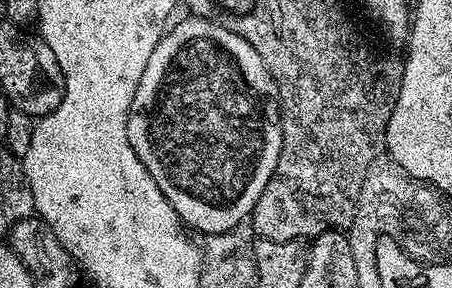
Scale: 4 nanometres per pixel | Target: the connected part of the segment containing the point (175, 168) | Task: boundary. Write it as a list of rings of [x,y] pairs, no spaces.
[[[186,17],[181,19],[176,26],[174,23],[164,33],[163,39],[157,44],[157,48],[153,48],[153,56],[149,56],[149,64],[145,64],[141,84],[137,84],[137,92],[133,96],[133,104],[129,108],[127,135],[133,152],[137,152],[141,164],[145,164],[149,176],[153,176],[153,180],[157,180],[157,188],[161,188],[161,192],[169,200],[169,204],[173,204],[173,208],[179,213],[179,219],[192,231],[194,231],[193,229],[200,230],[200,235],[203,236],[225,234],[234,231],[238,227],[235,225],[242,218],[244,221],[250,215],[265,188],[265,184],[269,184],[269,180],[277,168],[277,156],[281,152],[281,140],[283,139],[279,89],[275,86],[275,81],[269,76],[261,56],[257,56],[255,49],[244,38],[237,36],[237,32],[229,32],[229,28],[204,18]]]

